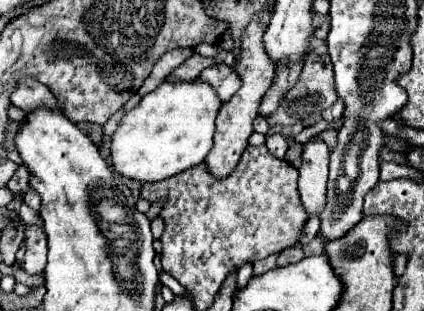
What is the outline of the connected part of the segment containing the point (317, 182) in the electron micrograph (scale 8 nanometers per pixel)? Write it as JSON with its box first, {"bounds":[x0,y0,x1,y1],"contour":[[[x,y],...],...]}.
{"bounds":[299,136,329,214],"contour":[[[313,136],[303,146],[299,166],[299,194],[309,214],[321,214],[321,208],[325,206],[327,168],[329,168],[329,148],[319,136]]]}

